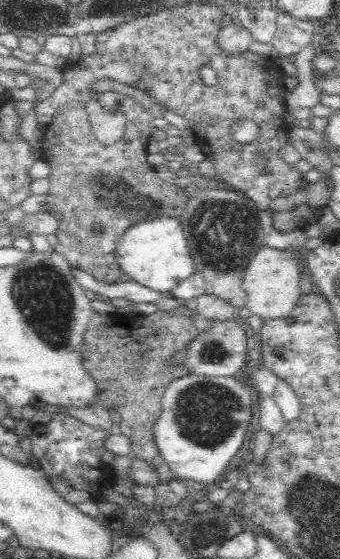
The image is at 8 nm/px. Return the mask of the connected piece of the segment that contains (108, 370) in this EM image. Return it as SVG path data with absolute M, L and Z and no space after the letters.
M94 311L84 334L84 343L81 345L83 366L98 386L99 405L107 409L117 409L121 413L125 423L122 424L120 433L130 440L132 458L138 458L152 465L157 472L157 484L169 483L174 476L154 444L152 427L161 413L161 397L168 384L174 378L186 373L185 365L181 367L174 365L172 356L184 349L184 346L188 345L199 332L200 328L196 328L190 319L184 319L184 316L172 316L166 312L157 311L149 316L126 316L125 314L105 315Z

